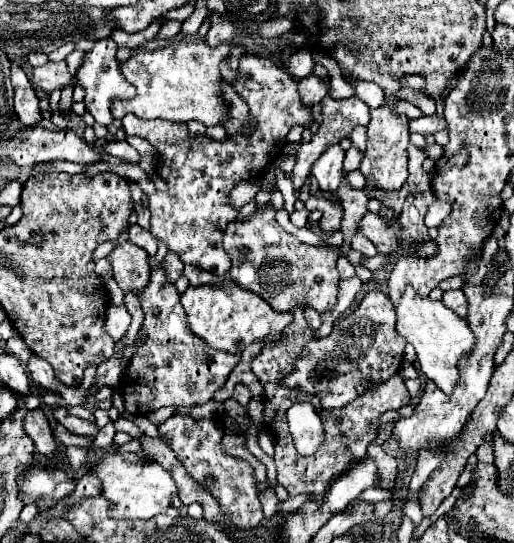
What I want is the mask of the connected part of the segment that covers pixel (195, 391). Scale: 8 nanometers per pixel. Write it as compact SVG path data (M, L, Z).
M153 266L151 268L151 280L147 284L147 288L141 292L139 296L141 302L141 310L145 314L143 326L141 330L145 332L145 340L137 346L127 370L123 372L123 380L119 386L119 392L123 396L125 402L125 410L129 414L147 414L153 412L157 408L163 406L197 406L197 404L205 404L213 398L215 390L219 390L227 376L231 374L231 370L237 366L239 362L239 354L229 354L225 350L213 350L211 346L207 346L205 340L197 338L187 324L187 314L179 302L179 292L177 288L167 280L163 266Z

